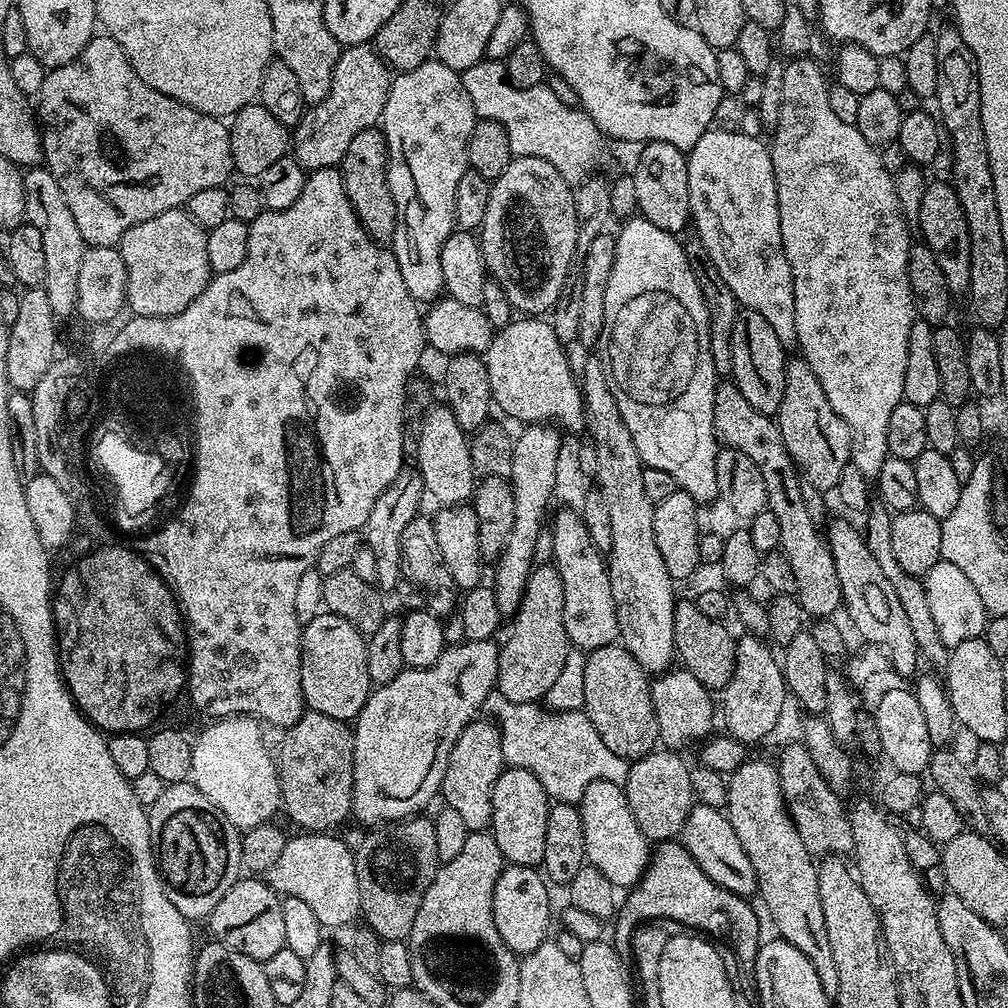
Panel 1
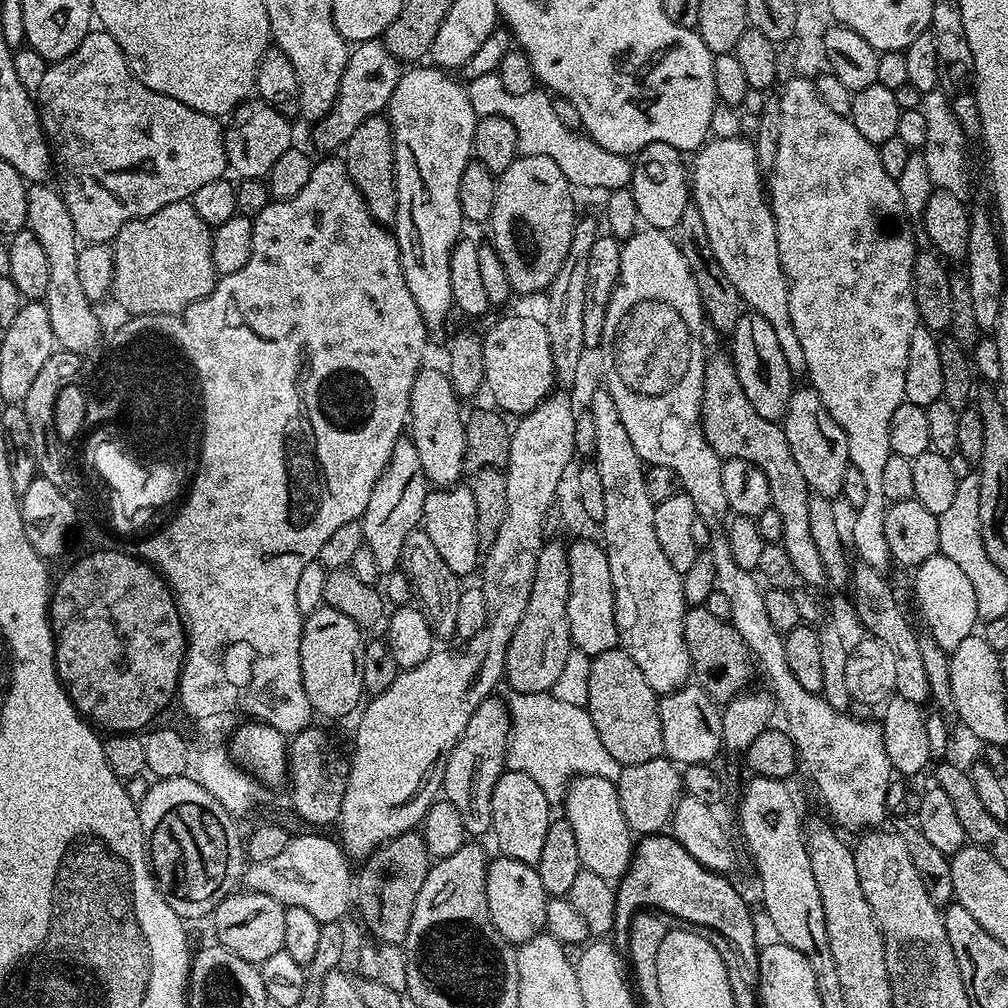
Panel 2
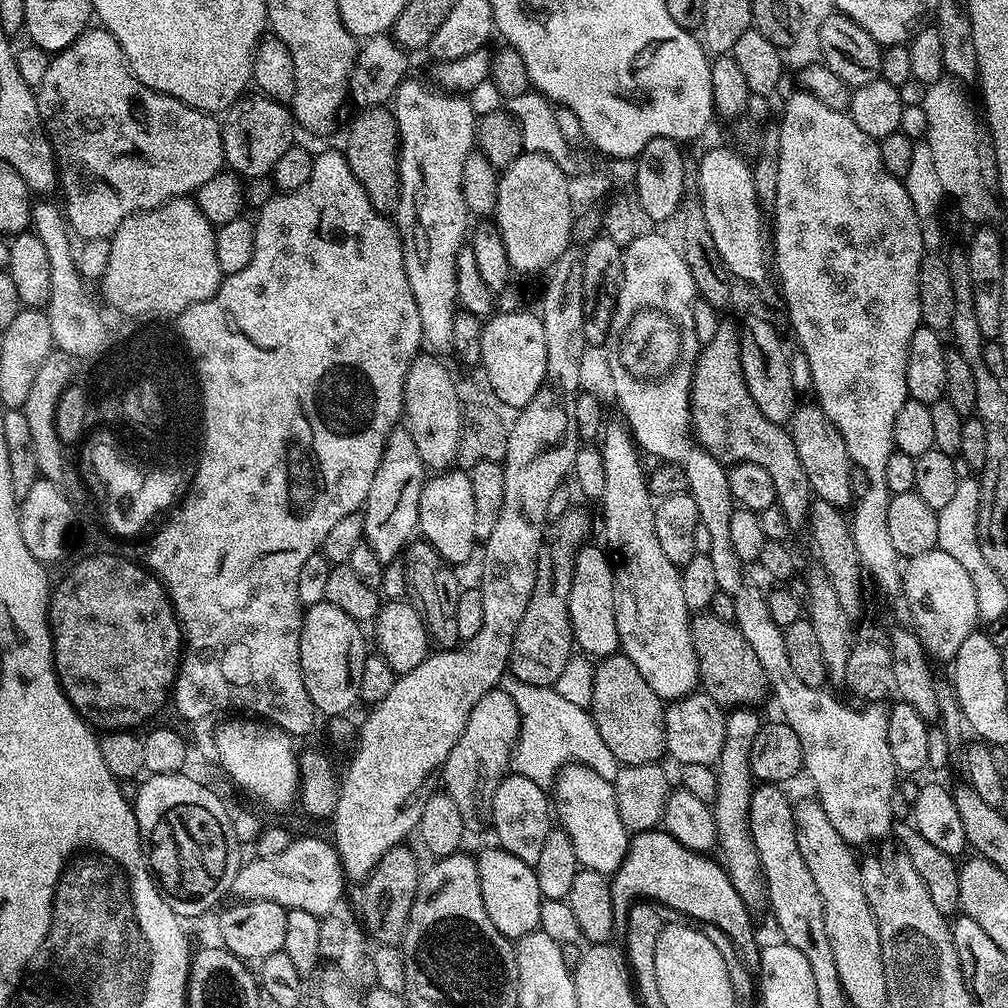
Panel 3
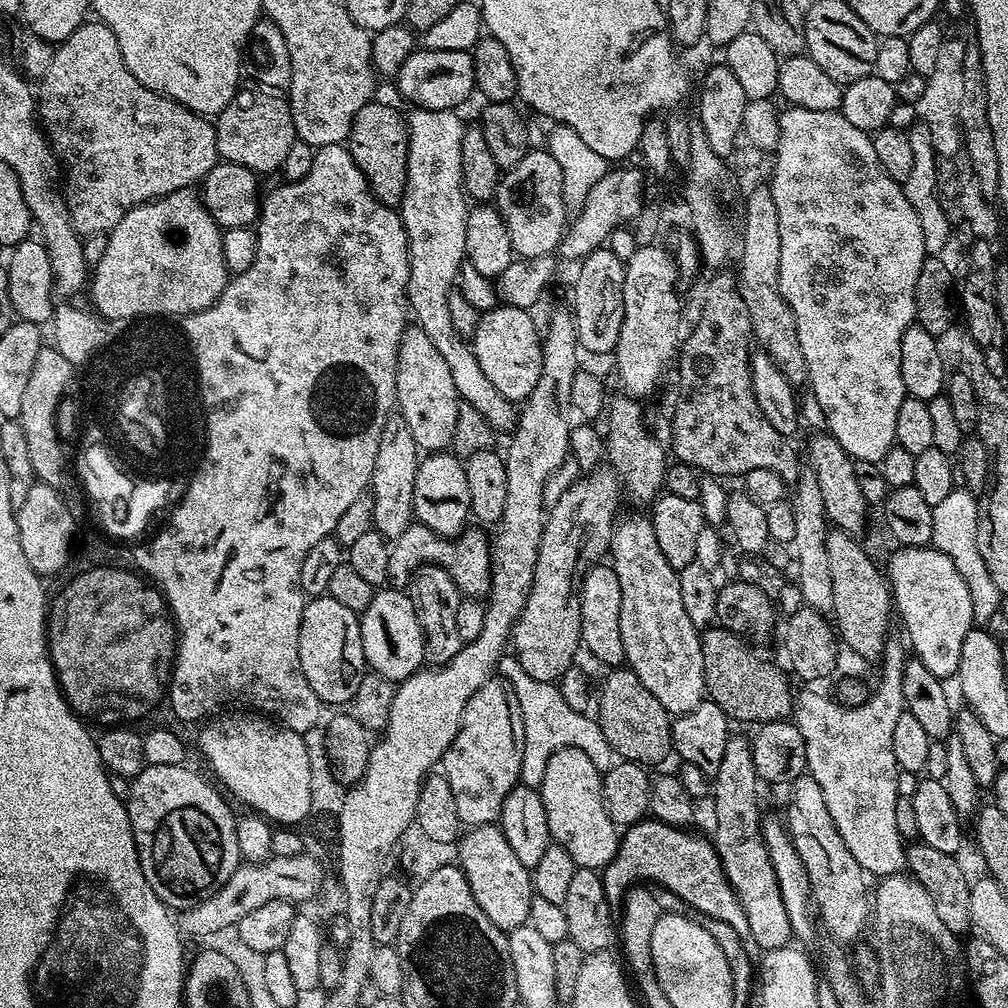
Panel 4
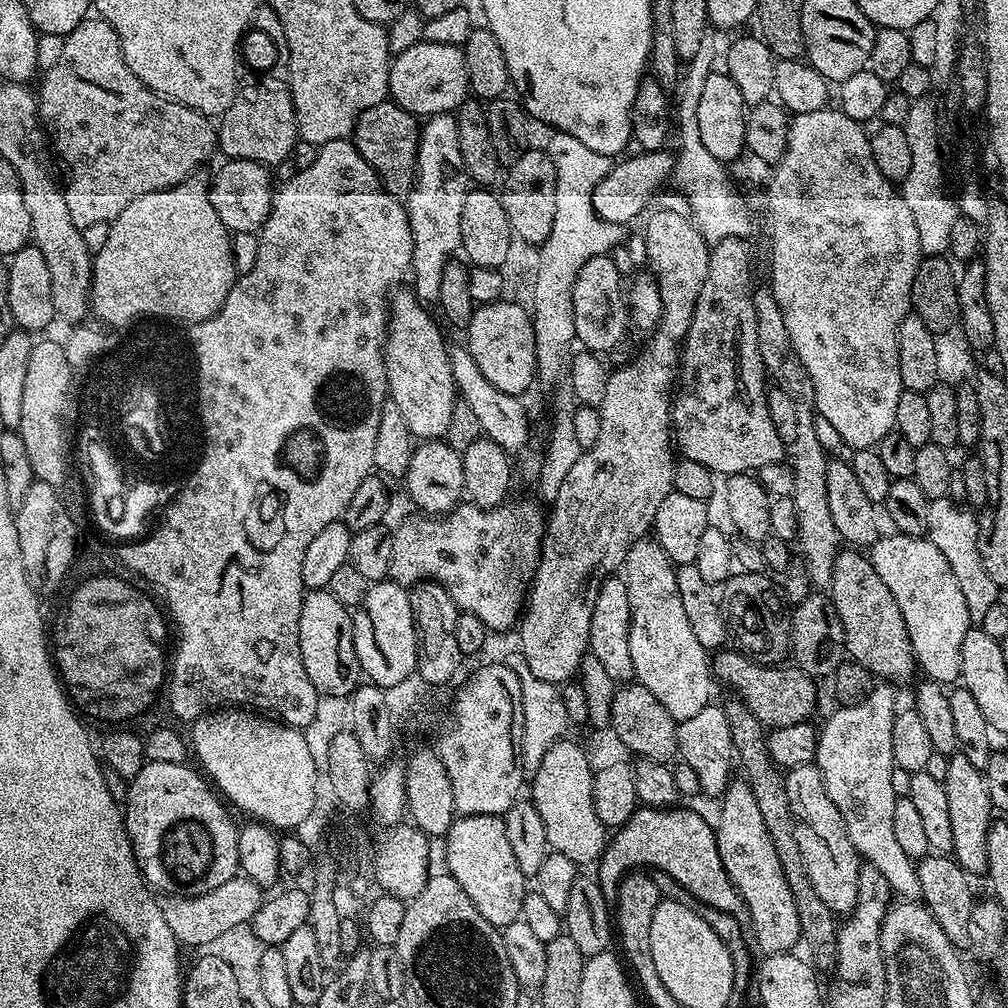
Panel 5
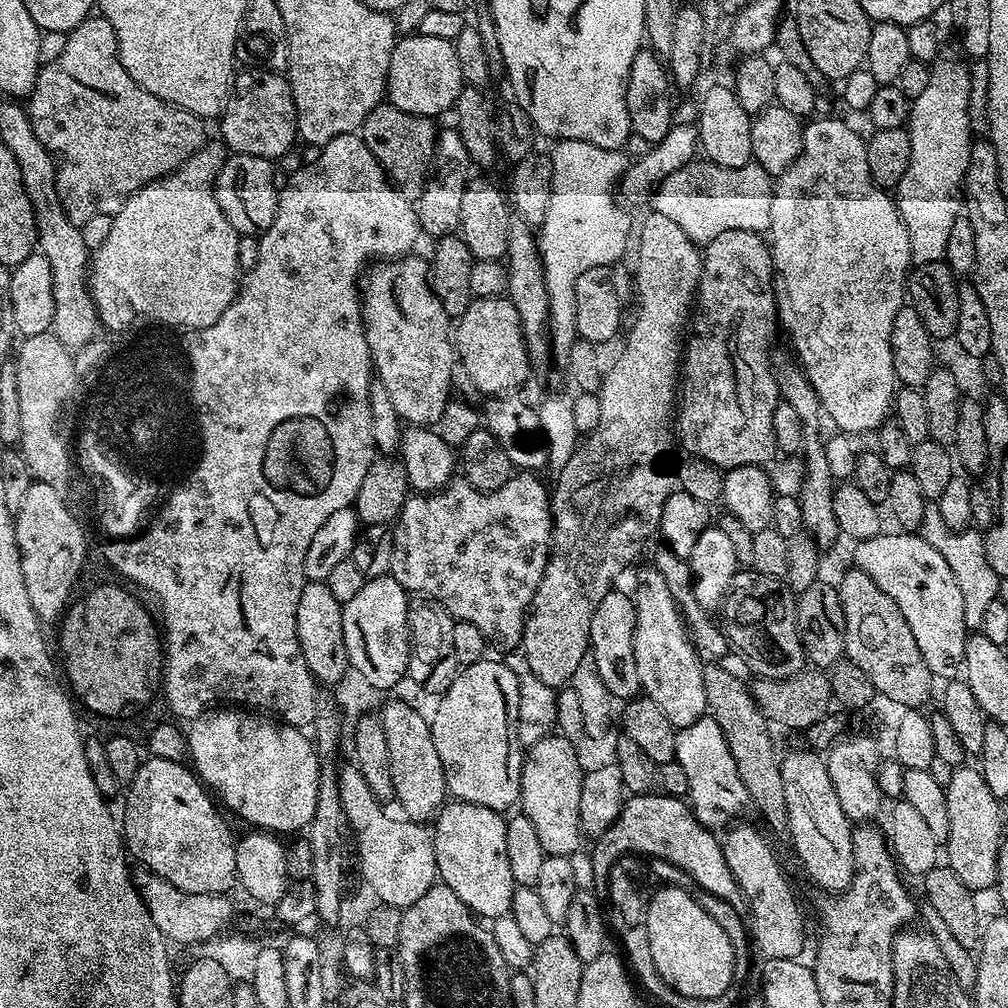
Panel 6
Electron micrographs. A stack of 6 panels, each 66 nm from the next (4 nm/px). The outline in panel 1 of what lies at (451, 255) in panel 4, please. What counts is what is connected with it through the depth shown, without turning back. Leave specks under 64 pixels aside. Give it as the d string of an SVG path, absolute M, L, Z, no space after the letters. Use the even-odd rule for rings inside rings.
M430 58L414 70L393 75L382 117L382 131L388 143L388 185L398 210L396 235L390 247L396 255L402 282L406 282L406 290L417 302L435 301L444 292L442 242L456 228L454 190L462 174L469 171L468 143L477 119L474 102L470 102L470 94L463 88L461 73L450 70L440 60Z

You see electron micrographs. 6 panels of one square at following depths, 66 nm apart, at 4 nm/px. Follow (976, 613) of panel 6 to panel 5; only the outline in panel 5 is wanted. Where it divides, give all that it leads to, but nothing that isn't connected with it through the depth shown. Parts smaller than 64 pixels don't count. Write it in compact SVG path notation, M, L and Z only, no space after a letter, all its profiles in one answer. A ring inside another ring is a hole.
M949 495L929 500L930 522L928 523L927 539L932 541L938 550L942 550L942 558L950 562L950 570L954 570L954 578L962 590L962 598L966 598L966 610L969 621L980 626L988 613L990 606L997 603L997 586L994 579L986 572L982 558L979 556L979 522L975 511L963 508L963 503L957 502Z

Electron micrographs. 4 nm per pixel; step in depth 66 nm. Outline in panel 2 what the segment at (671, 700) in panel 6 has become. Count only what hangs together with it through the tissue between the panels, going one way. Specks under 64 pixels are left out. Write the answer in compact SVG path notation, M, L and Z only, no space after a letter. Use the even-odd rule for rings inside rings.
M600 386L593 394L590 411L596 431L594 463L598 474L602 474L602 494L606 498L606 514L602 521L602 547L608 554L610 578L614 586L614 618L618 630L618 644L626 654L630 654L630 658L634 658L634 662L638 662L638 670L642 670L652 689L658 694L667 694L685 687L692 676L692 659L684 637L686 603L682 576L674 570L674 566L670 566L658 542L658 534L654 530L656 505L653 504L650 494L646 494L646 465L640 459L638 450L634 450L634 442L630 442L630 434L626 434L626 426L622 426L622 414L618 414L618 406L614 406L614 398L608 393L607 387Z

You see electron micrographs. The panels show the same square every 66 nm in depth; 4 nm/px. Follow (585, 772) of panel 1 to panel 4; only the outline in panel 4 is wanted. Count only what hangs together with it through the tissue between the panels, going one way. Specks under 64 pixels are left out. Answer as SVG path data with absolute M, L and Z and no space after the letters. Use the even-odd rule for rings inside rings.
M506 654L500 660L499 675L507 680L508 685L518 694L518 706L522 710L522 726L524 727L524 749L522 750L522 770L520 783L528 788L539 789L542 778L546 774L546 762L558 750L577 748L582 750L594 762L594 766L607 770L614 763L614 753L606 742L606 734L602 734L599 723L591 720L591 715L573 710L562 698L556 684L538 682L538 678L530 678L526 670L516 661L515 655Z

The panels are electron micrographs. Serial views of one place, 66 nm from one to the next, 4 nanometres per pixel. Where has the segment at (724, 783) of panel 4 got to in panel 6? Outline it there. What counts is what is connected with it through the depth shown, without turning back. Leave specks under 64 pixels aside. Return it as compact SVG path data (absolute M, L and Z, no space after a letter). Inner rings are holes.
M733 823L727 829L729 832L722 836L722 843L726 866L730 866L730 874L734 874L750 902L750 936L751 939L756 939L755 951L759 955L761 952L764 960L797 959L804 948L804 916L792 893L792 884L788 881L775 850L768 845L769 837L764 837L752 824L740 823Z

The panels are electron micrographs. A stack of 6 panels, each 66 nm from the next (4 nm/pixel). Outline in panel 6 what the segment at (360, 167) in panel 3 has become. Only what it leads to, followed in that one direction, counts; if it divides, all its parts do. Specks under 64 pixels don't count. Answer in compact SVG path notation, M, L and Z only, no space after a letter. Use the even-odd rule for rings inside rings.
M382 102L362 122L358 135L366 142L370 154L378 158L388 179L405 194L418 194L423 190L430 175L436 154L436 137L438 128L426 116L406 114L393 104Z

